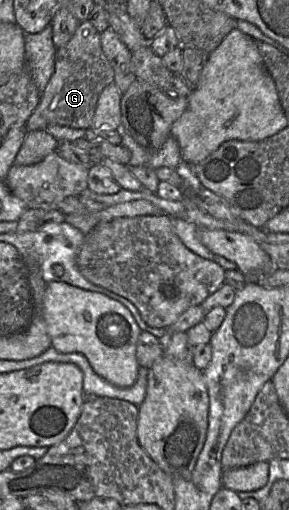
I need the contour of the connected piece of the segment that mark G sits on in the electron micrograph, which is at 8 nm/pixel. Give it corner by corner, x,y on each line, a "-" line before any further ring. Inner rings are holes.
89,20
81,22
69,42
56,50
54,72
41,94
38,106
26,122
27,131
45,130
50,125
75,129
90,128
99,95
108,84
114,82
113,80
114,70
101,48
101,34

